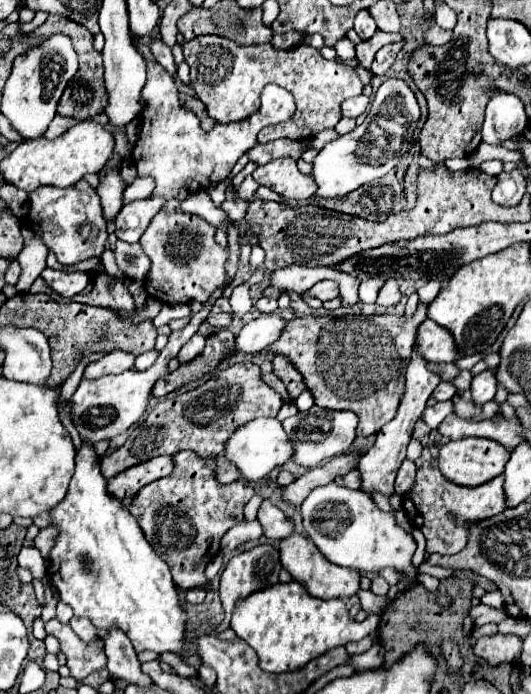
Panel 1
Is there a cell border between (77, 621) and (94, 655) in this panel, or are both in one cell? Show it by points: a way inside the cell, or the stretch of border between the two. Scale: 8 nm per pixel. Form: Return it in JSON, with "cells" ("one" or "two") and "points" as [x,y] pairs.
{"cells":"two","points":[[69,624],[72,627],[72,630],[80,637],[80,640],[83,640],[84,642],[92,642],[92,640],[95,640],[97,637]]}

